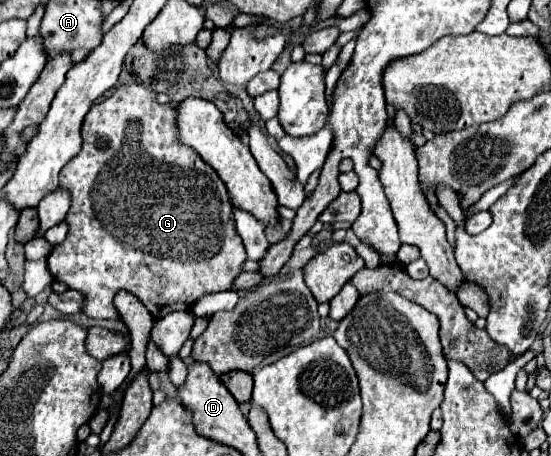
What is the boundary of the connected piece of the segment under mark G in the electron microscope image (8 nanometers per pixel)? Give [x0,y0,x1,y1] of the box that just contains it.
[48,82,246,320]

